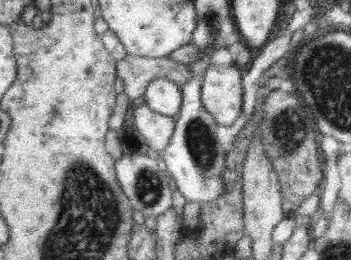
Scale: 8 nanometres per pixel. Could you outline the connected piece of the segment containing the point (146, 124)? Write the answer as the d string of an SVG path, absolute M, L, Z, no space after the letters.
M145 103L133 112L134 127L143 135L149 147L159 153L168 145L175 130L175 118L151 110Z

